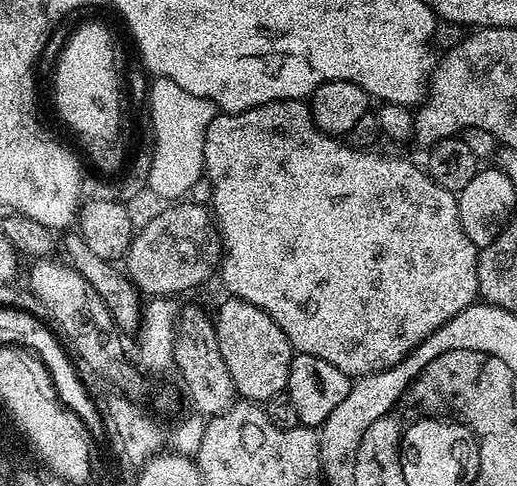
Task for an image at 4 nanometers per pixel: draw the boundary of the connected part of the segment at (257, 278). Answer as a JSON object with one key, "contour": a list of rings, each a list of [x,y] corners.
{"contour":[[[306,100],[274,101],[268,105],[258,105],[256,109],[246,109],[244,113],[220,112],[209,123],[204,137],[205,177],[211,186],[210,212],[219,231],[221,257],[217,270],[218,280],[223,280],[226,291],[232,297],[261,307],[289,339],[295,353],[317,355],[325,363],[333,363],[337,371],[345,371],[352,379],[367,377],[370,373],[380,373],[401,363],[429,335],[433,335],[449,319],[476,304],[479,297],[477,283],[477,263],[480,246],[465,235],[459,218],[459,198],[441,187],[427,175],[426,168],[414,165],[403,157],[382,157],[378,151],[354,149],[346,140],[330,133],[323,133],[315,126],[311,106]]]}

